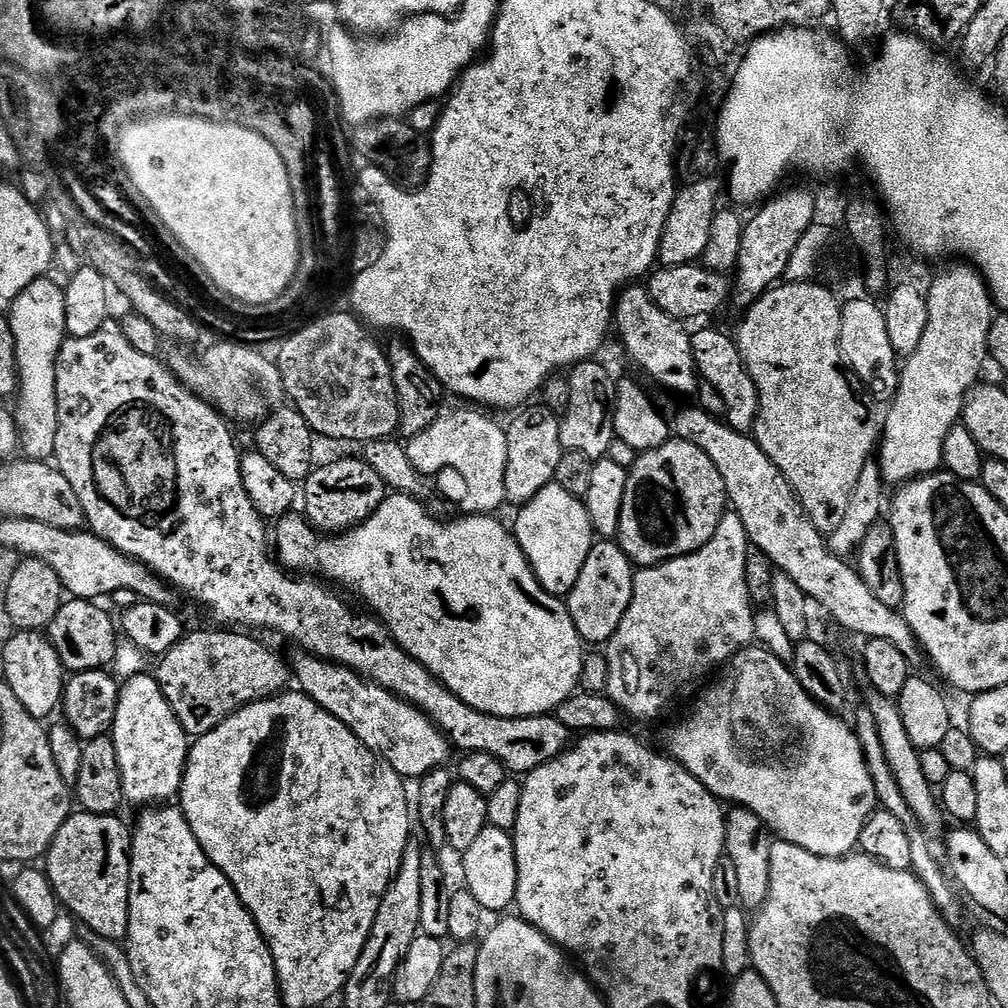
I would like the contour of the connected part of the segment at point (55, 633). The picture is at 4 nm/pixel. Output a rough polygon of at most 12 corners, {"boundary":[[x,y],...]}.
{"boundary":[[65,599],[46,635],[69,673],[115,661],[118,624]]}

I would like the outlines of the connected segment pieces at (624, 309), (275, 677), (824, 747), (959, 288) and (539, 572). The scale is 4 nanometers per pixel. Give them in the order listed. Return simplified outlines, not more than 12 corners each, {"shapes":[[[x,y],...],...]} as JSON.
{"shapes":[[[621,288],[614,328],[668,392],[698,388],[692,337],[650,298]],[[240,630],[189,631],[159,657],[192,738],[290,684]],[[743,648],[667,755],[773,837],[853,855],[853,725]],[[956,262],[882,416],[880,477],[944,468],[989,359],[994,301]],[[547,484],[514,535],[537,582],[567,597],[594,543],[583,500]]]}

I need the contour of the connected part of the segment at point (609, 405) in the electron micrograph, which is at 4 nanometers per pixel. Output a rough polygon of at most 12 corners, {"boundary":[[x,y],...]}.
{"boundary":[[595,359],[567,373],[564,452],[607,457],[616,380]]}

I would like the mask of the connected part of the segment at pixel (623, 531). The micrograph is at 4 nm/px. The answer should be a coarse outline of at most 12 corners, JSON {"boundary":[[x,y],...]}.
{"boundary":[[670,438],[629,469],[618,543],[637,569],[702,550],[718,466]]}

